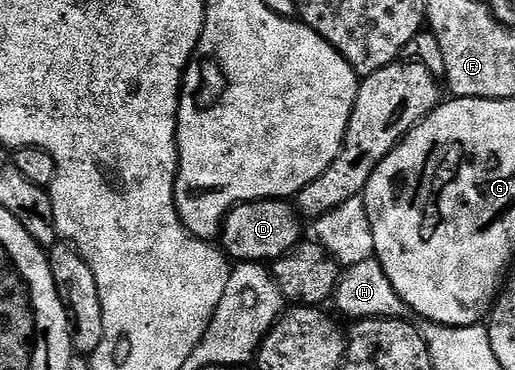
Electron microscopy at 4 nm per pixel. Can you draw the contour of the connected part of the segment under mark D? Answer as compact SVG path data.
M261 199L240 203L229 211L221 227L220 243L231 260L245 263L271 263L297 246L302 235L302 219L287 200Z

